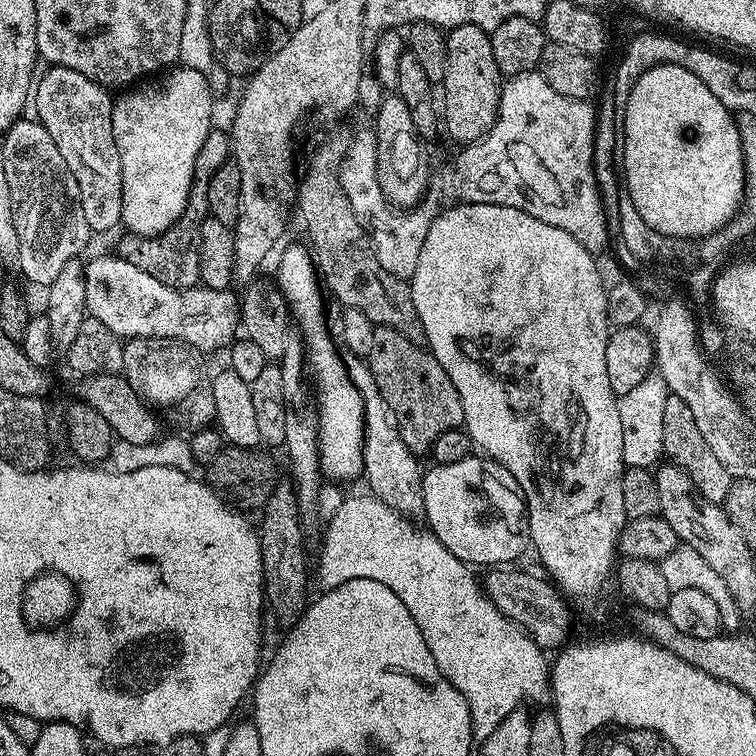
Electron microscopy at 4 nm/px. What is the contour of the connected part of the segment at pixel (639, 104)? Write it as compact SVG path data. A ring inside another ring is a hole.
M676 64L654 65L650 70L646 70L638 82L632 84L631 90L626 94L623 101L625 110L624 130L622 133L622 156L624 152L624 168L622 175L624 186L630 198L634 200L634 207L638 214L642 216L646 225L663 236L673 236L683 241L695 241L695 236L707 238L713 233L719 232L724 224L731 221L731 218L739 209L744 200L744 164L743 148L739 138L739 128L736 125L737 117L733 111L728 109L714 95L710 94L710 89L702 82L697 75L684 70L682 66Z

